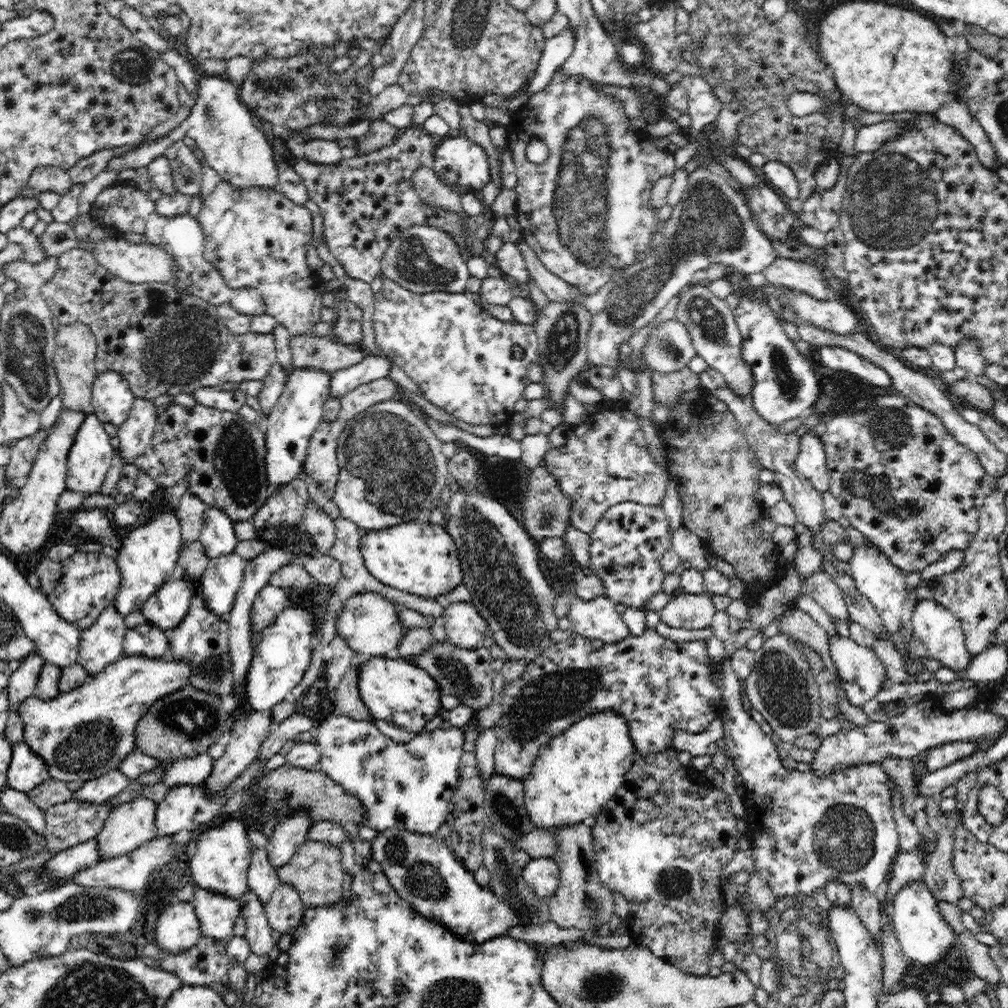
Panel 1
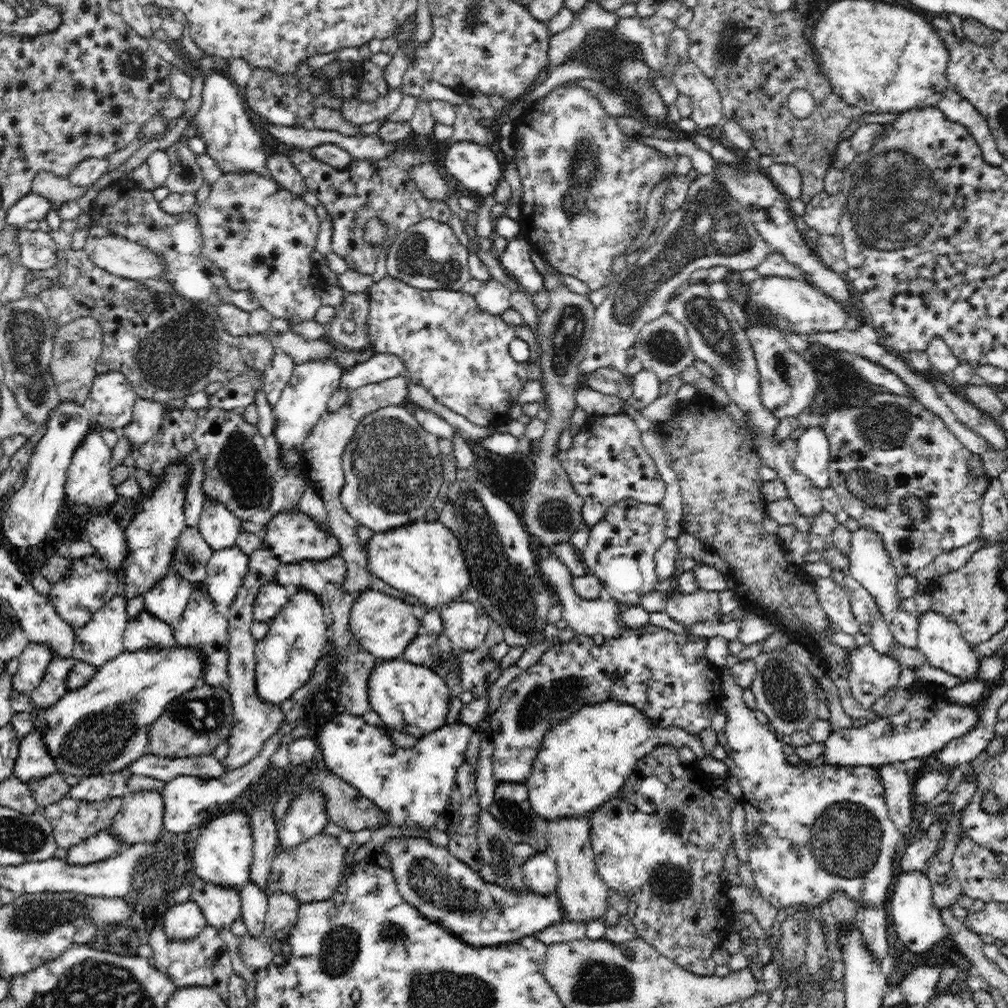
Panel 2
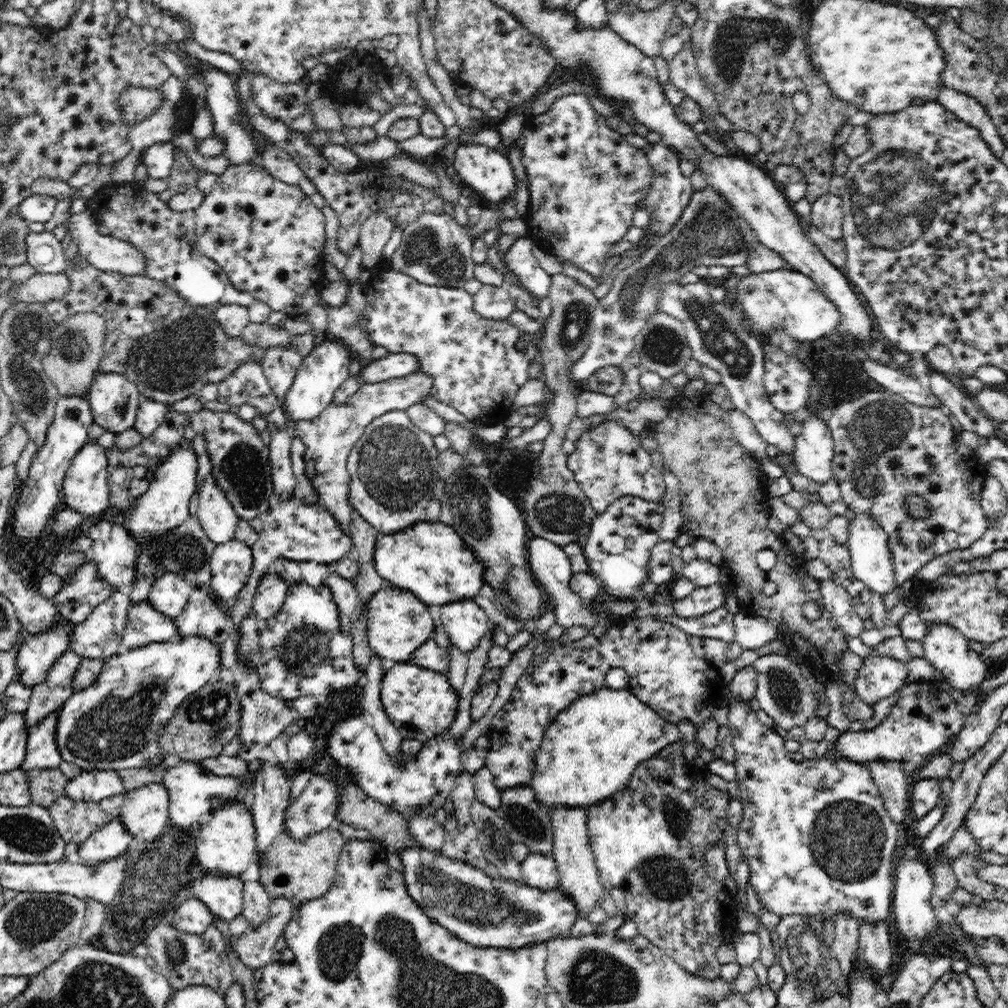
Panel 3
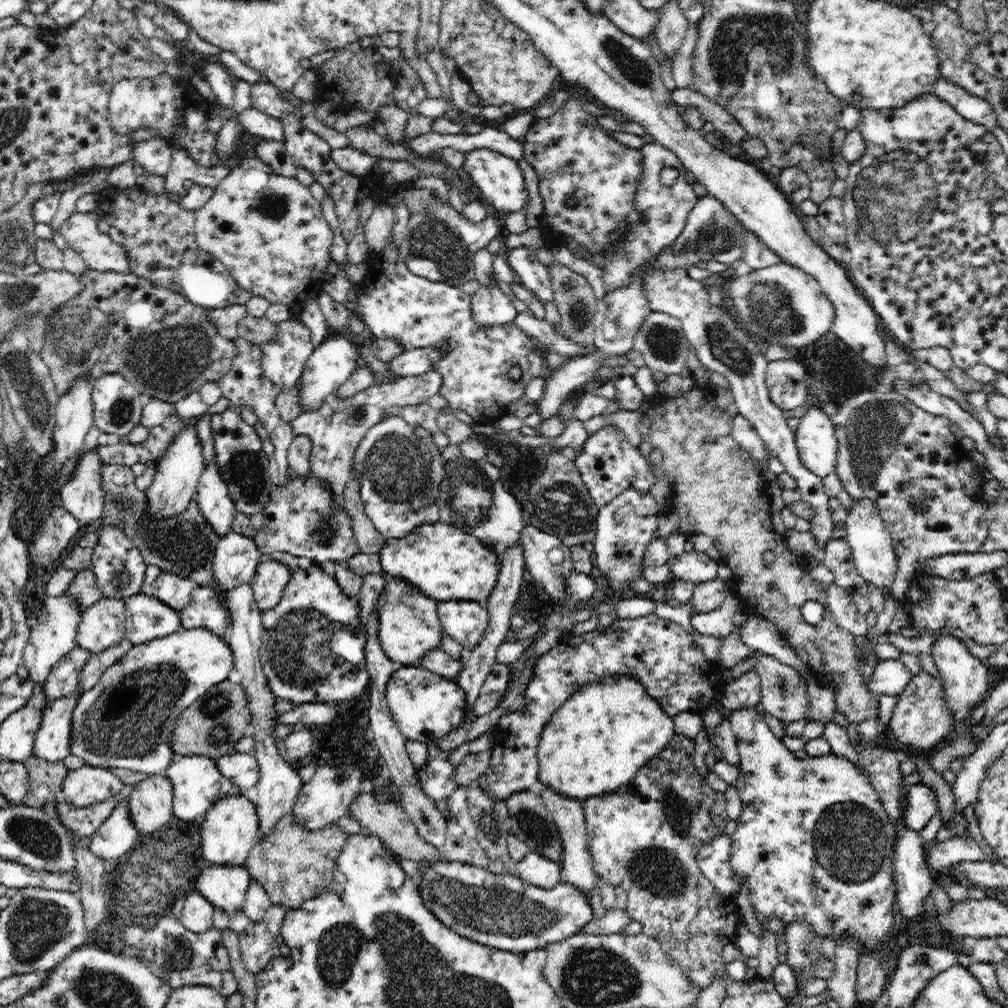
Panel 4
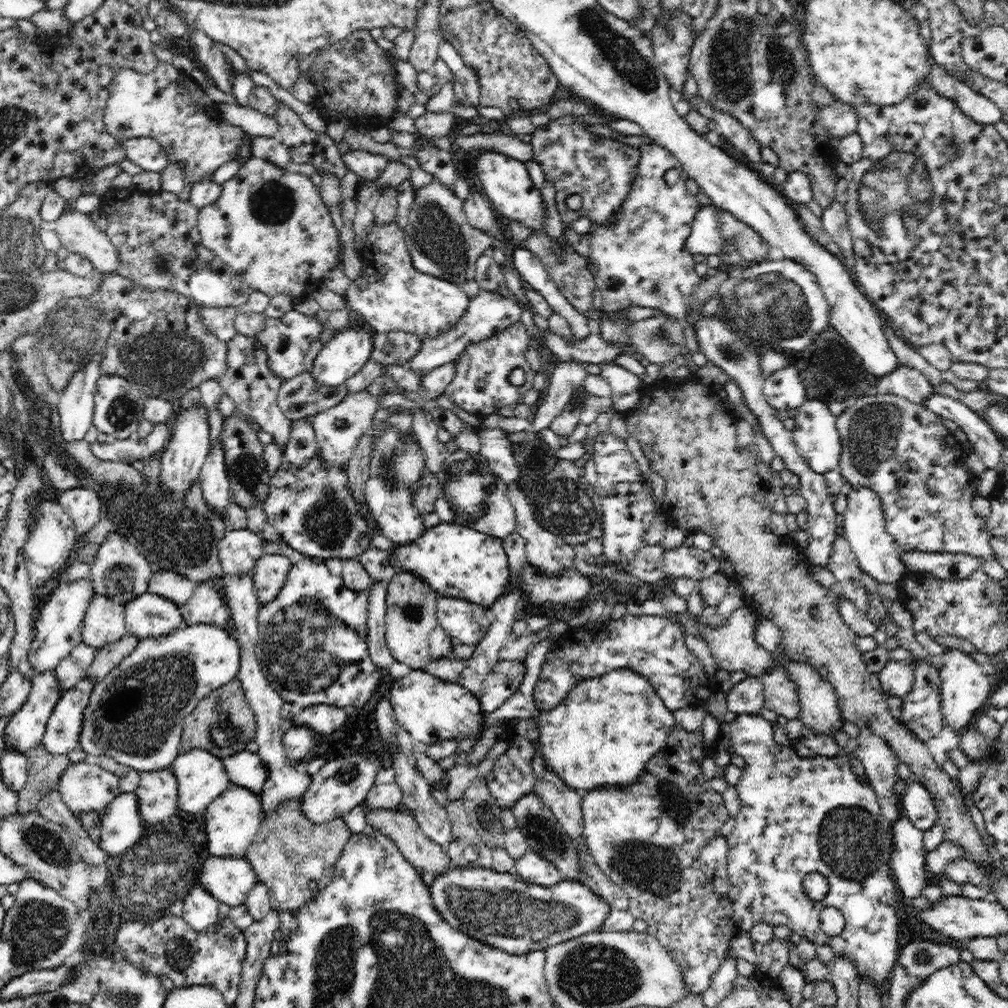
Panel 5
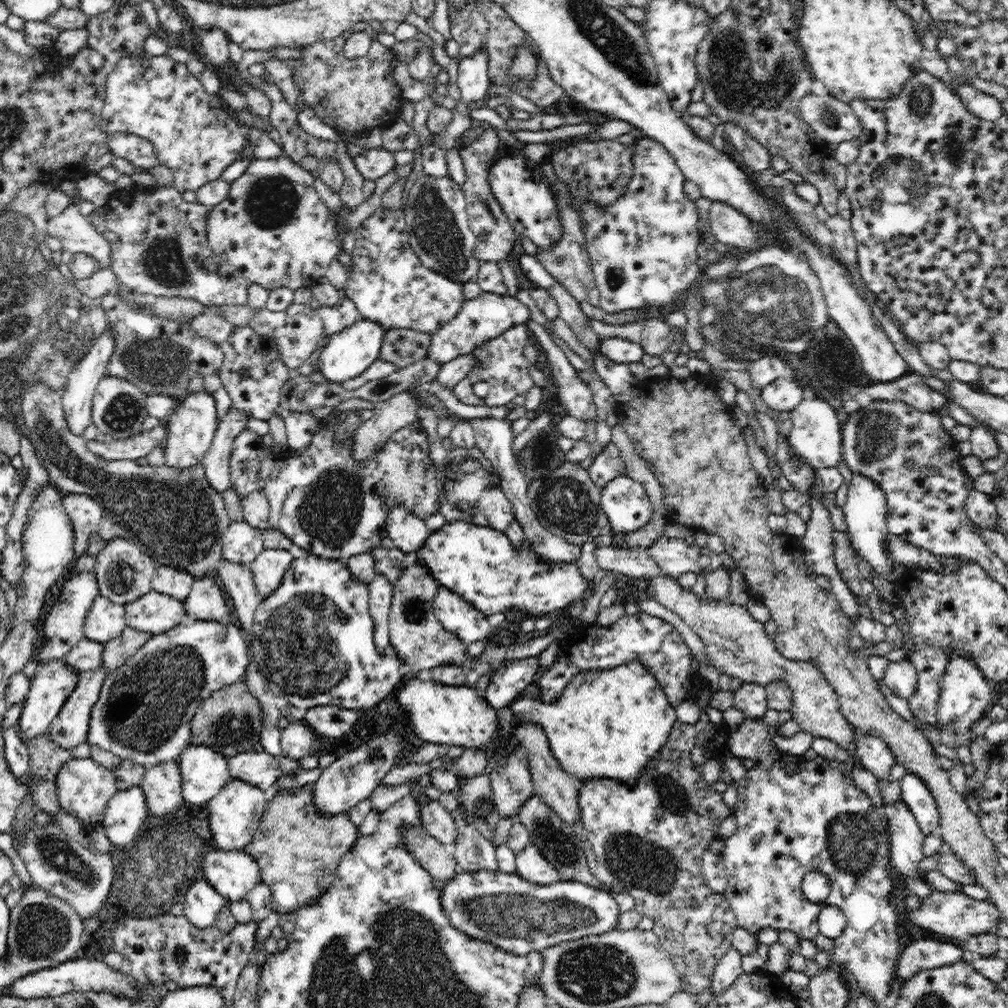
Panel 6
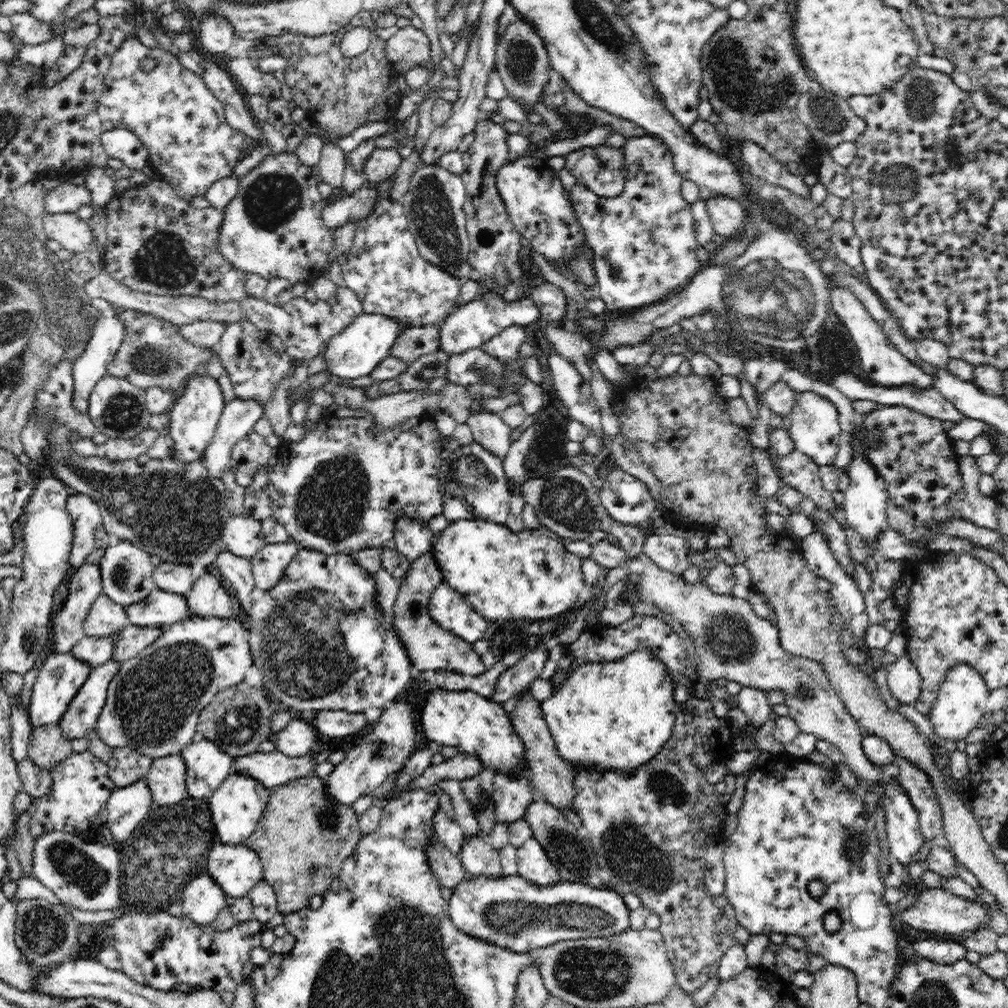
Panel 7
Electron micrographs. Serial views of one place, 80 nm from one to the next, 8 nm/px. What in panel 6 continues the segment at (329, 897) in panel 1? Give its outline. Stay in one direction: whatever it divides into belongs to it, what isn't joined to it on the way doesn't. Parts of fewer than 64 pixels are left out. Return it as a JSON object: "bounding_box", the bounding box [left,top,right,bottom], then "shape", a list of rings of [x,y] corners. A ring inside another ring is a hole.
{"bounding_box":[245,786,359,913],"shape":[[[310,786],[293,793],[278,793],[268,803],[258,830],[245,851],[258,863],[261,881],[270,887],[273,910],[277,913],[291,913],[322,894],[336,880],[335,872],[340,858],[352,849],[359,835],[359,830],[350,821],[348,813],[320,817],[312,805],[312,786]]]}

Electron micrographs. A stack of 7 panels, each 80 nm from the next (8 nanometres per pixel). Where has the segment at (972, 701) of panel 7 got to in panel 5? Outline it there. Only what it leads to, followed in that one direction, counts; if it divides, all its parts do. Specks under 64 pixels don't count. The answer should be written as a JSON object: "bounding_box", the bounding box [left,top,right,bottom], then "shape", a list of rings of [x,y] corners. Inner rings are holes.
{"bounding_box":[940,648,992,731],"shape":[[[947,648],[942,654],[944,664],[940,666],[942,715],[945,726],[963,731],[969,728],[974,716],[984,707],[992,692],[989,670],[962,650]]]}

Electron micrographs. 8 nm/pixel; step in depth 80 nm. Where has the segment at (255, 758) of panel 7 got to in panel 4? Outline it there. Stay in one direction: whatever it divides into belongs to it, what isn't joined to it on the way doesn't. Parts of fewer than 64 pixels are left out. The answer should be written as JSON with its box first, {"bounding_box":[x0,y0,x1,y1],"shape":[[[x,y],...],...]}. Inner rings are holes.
{"bounding_box":[212,753,258,790],"shape":[[[228,753],[212,759],[222,775],[229,778],[240,790],[254,786],[258,780],[258,763],[247,753]]]}

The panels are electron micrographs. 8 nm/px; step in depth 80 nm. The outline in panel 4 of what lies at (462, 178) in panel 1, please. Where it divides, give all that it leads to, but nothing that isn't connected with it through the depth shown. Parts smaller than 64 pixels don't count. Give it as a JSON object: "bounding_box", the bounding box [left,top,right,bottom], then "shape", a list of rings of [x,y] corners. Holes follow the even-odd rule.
{"bounding_box":[461,149,526,215],"shape":[[[489,149],[472,150],[464,154],[464,163],[461,169],[480,188],[483,201],[495,213],[501,215],[502,212],[514,212],[514,210],[524,208],[524,204],[526,204],[526,186],[524,185],[522,172],[514,159],[507,158]]]}

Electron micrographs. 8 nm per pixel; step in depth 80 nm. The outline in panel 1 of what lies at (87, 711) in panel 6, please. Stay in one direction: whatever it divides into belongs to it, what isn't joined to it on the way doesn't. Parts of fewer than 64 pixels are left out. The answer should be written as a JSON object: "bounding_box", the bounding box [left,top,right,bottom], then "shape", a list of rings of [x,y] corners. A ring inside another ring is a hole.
{"bounding_box":[6,741,49,794],"shape":[[[20,741],[12,744],[12,758],[6,772],[6,787],[28,794],[49,778],[48,766],[32,749]]]}

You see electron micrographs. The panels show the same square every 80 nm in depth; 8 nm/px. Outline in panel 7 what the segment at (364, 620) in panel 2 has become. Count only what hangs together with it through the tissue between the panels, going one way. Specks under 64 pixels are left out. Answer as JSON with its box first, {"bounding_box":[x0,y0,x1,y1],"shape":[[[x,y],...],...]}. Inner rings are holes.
{"bounding_box":[392,552,486,676],"shape":[[[425,552],[411,563],[409,572],[401,580],[400,589],[392,611],[392,626],[399,642],[404,645],[406,655],[412,663],[415,673],[425,670],[455,670],[460,674],[478,676],[486,668],[480,661],[472,644],[441,628],[428,612],[428,602],[432,594],[443,581],[432,553]]]}

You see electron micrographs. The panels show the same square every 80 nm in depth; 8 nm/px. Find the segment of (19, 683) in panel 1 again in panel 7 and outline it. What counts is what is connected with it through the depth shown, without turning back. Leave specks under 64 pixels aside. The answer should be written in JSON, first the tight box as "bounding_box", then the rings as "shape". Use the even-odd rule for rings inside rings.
{"bounding_box":[50,564,103,654],"shape":[[[86,564],[80,566],[74,572],[68,584],[68,595],[65,602],[53,618],[51,618],[51,634],[52,634],[52,649],[50,654],[64,654],[70,650],[82,639],[85,638],[83,630],[86,615],[90,611],[92,604],[98,599],[98,596],[103,594],[102,578],[100,575],[99,566],[94,564]]]}

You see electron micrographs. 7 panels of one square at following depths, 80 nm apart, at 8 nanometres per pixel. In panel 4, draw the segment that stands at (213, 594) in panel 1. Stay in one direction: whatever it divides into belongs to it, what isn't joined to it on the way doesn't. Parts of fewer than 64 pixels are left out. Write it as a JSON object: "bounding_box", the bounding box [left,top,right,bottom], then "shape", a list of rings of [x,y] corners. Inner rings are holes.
{"bounding_box":[213,531,261,592],"shape":[[[232,531],[219,539],[214,548],[213,579],[226,592],[244,584],[251,585],[261,558],[254,539]]]}

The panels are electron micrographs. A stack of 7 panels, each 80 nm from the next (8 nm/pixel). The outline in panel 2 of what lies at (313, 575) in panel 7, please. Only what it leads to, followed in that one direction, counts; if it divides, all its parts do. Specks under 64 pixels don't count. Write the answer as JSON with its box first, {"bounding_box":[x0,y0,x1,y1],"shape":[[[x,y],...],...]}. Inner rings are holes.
{"bounding_box":[254,588,331,706],"shape":[[[298,588],[292,593],[284,610],[280,611],[268,626],[268,633],[255,646],[256,668],[254,668],[254,685],[256,695],[263,704],[279,706],[289,700],[310,678],[314,672],[316,660],[331,650],[329,626],[324,620],[321,597]]]}

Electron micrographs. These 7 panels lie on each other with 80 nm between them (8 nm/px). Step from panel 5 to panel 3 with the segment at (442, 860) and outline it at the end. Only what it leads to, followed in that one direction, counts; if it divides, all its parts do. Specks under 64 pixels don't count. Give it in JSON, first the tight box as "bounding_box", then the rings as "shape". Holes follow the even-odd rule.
{"bounding_box":[336,784,418,852],"shape":[[[355,784],[355,786],[344,786],[338,791],[338,808],[336,808],[336,824],[346,823],[355,829],[364,828],[369,834],[382,841],[384,850],[396,852],[405,847],[418,846],[415,841],[408,835],[407,820],[390,807],[370,798],[364,791]]]}

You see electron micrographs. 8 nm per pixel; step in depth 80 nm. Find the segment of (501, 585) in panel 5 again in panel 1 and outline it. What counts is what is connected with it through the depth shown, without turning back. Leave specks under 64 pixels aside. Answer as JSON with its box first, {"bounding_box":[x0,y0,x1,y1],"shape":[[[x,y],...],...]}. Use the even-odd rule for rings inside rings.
{"bounding_box":[360,520,462,600],"shape":[[[418,520],[382,530],[368,530],[360,538],[360,553],[373,578],[404,593],[436,600],[462,585],[461,561],[454,539],[441,524]]]}

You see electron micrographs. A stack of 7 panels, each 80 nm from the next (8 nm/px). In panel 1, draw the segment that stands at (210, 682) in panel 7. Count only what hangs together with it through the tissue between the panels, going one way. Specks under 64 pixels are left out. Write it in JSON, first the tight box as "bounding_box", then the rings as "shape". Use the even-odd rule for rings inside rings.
{"bounding_box":[18,655,190,782],"shape":[[[123,655],[118,662],[104,667],[95,677],[71,691],[50,701],[30,697],[18,706],[18,715],[24,723],[22,741],[48,766],[48,776],[54,781],[86,782],[116,770],[120,760],[134,750],[134,728],[142,716],[166,694],[188,685],[190,665],[186,661],[164,657],[150,659],[140,655]]]}

